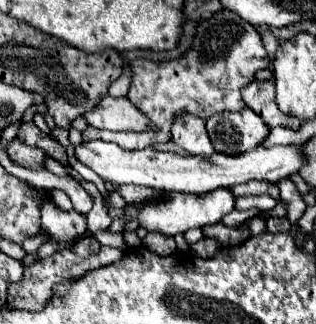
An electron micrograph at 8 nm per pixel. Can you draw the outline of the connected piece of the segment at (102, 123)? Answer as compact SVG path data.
M108 94L102 96L102 102L98 102L98 106L90 110L90 114L84 114L84 118L90 126L112 132L142 132L148 128L148 118L144 118L128 98L112 98Z

